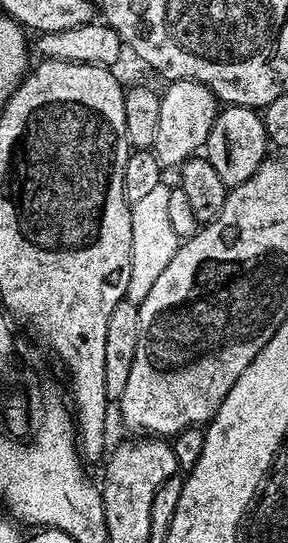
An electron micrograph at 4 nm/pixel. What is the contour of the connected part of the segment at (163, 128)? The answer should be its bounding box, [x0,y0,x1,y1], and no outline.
[151,80,218,169]

